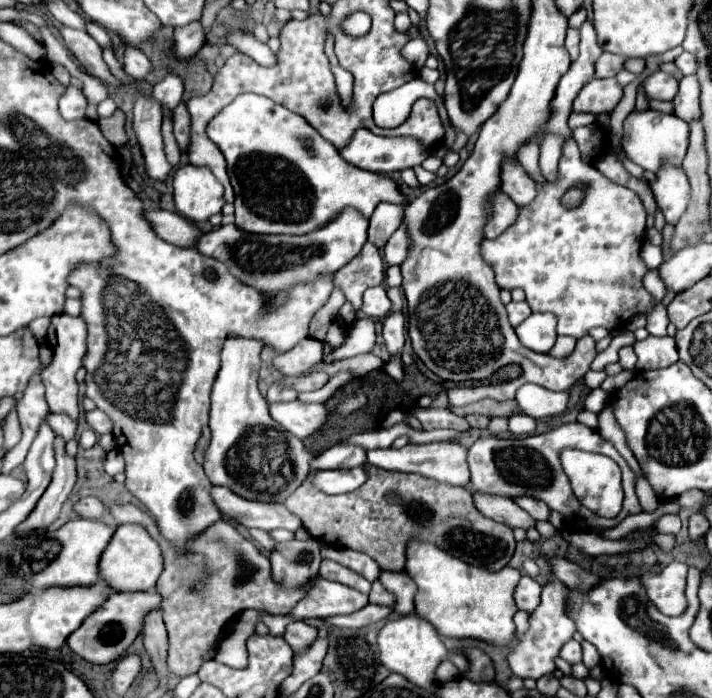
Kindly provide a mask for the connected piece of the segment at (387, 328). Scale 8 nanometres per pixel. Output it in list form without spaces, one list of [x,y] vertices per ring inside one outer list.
[[[390,314],[384,318],[384,330],[382,330],[382,336],[384,336],[384,342],[386,342],[386,348],[390,352],[390,356],[396,356],[400,358],[402,354],[402,346],[404,346],[404,316],[402,314]]]

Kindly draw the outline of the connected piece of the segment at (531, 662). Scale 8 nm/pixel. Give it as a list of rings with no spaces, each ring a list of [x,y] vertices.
[[[556,577],[549,579],[542,589],[540,606],[528,618],[526,634],[508,654],[510,670],[520,678],[534,678],[534,680],[538,680],[544,674],[552,674],[556,670],[554,658],[558,656],[560,648],[572,638],[574,632],[576,632],[574,622],[566,616],[566,586]]]

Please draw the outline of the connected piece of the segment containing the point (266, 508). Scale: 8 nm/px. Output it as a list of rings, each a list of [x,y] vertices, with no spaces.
[[[212,486],[210,488],[210,498],[220,510],[224,518],[232,518],[244,528],[260,528],[260,530],[276,530],[276,528],[286,528],[296,532],[302,524],[286,512],[286,506],[274,508],[274,504],[258,504],[252,500],[242,500],[240,496],[234,496],[228,488],[222,486]]]

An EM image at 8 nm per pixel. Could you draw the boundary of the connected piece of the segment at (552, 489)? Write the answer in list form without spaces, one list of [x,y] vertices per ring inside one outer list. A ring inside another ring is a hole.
[[[580,422],[564,424],[560,428],[552,428],[544,434],[538,436],[528,436],[528,438],[516,438],[516,440],[502,440],[494,436],[480,436],[470,448],[468,448],[468,466],[470,466],[470,484],[478,492],[494,492],[502,496],[534,496],[538,500],[544,500],[550,504],[552,510],[560,512],[566,520],[566,526],[570,530],[590,530],[596,532],[600,526],[616,526],[620,524],[628,514],[638,514],[642,512],[640,502],[635,492],[636,476],[626,464],[626,460],[616,452],[616,448],[598,436],[596,430],[582,426]],[[562,448],[578,448],[586,452],[600,452],[604,456],[610,456],[620,464],[622,473],[622,488],[624,500],[622,510],[616,518],[602,518],[594,516],[592,510],[582,506],[574,492],[570,490],[570,482],[566,480],[566,474],[560,468],[558,452]]]

